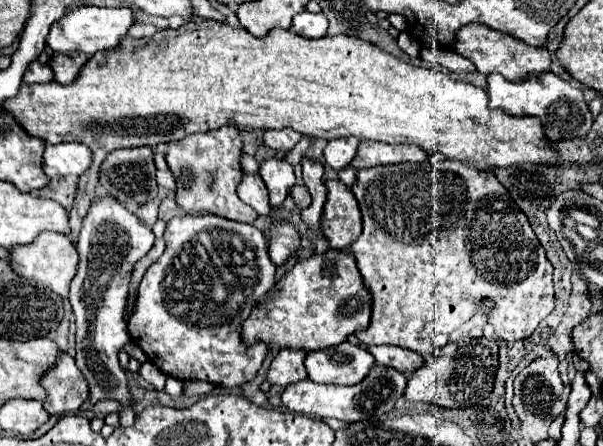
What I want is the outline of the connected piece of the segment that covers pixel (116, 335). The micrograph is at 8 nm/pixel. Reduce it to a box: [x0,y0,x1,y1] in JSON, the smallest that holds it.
[70,195,154,427]

